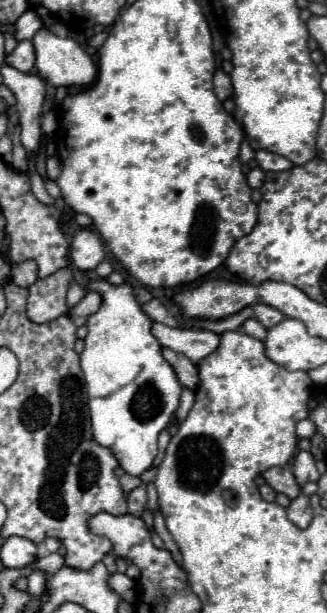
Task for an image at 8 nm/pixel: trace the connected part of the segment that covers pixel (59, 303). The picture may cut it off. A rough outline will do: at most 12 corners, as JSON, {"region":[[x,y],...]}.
{"region":[[66,266],[30,286],[26,314],[34,324],[68,314],[74,276]]}

